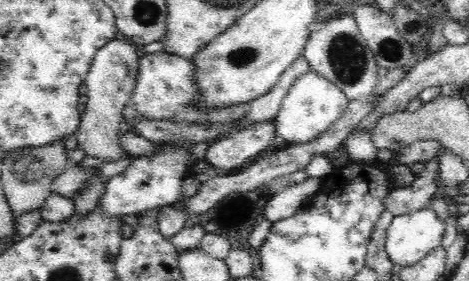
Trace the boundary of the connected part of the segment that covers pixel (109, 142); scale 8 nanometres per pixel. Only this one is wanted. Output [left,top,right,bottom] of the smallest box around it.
[76,38,139,163]

